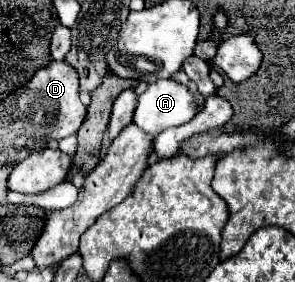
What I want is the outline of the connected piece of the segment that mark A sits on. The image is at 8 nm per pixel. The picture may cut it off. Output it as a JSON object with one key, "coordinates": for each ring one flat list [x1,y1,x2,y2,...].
{"coordinates":[[171,77,157,79,137,97,135,123,151,135,159,135,167,127,183,125,195,115,195,95,183,83]]}

